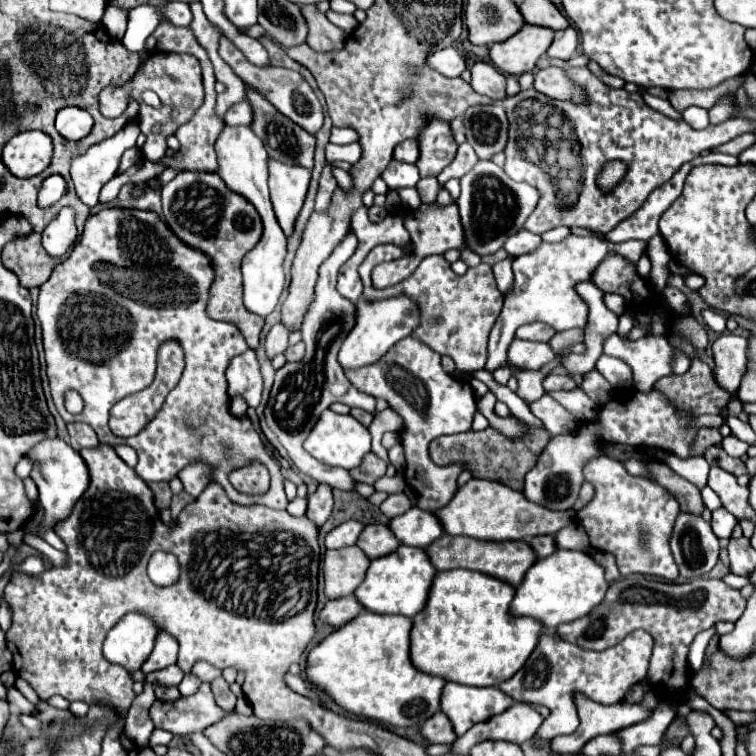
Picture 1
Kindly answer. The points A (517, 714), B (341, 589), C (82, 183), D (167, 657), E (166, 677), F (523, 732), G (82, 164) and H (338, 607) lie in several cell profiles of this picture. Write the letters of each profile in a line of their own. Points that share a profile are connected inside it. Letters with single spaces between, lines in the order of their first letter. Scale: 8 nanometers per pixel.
A F
B
C G
D
E
H

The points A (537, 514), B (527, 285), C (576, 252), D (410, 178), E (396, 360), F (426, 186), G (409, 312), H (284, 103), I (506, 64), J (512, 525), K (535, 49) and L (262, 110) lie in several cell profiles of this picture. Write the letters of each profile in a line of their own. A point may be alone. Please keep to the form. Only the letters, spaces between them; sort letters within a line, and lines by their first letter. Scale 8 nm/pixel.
A J
B C
D
E
F
G
H
I K
L

